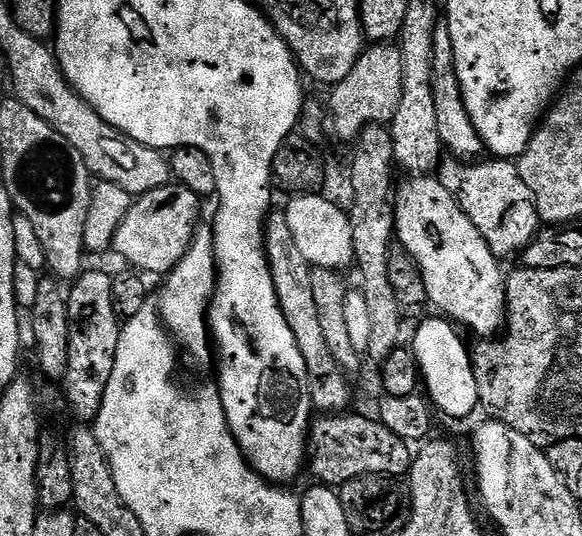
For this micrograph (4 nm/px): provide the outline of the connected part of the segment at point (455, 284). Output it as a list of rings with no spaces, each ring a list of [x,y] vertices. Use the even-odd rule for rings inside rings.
[[[417,174],[406,180],[409,181],[395,192],[395,240],[419,266],[423,286],[427,286],[429,304],[437,307],[442,317],[456,322],[462,329],[470,328],[477,338],[496,337],[507,324],[505,281],[503,271],[497,265],[500,264],[499,258],[487,246],[483,234],[471,226],[471,218],[463,214],[459,202],[441,185],[440,179],[429,174]]]

